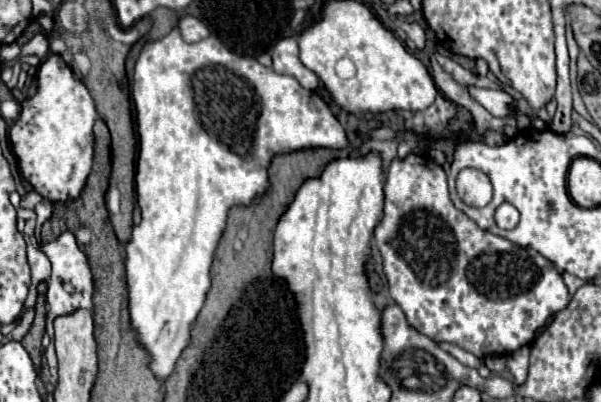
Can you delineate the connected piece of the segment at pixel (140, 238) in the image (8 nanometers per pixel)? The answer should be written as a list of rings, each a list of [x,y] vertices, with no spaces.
[[[171,30],[161,40],[147,40],[137,64],[135,64],[135,76],[131,86],[135,110],[137,110],[137,130],[139,130],[139,160],[137,160],[137,178],[135,178],[135,190],[137,190],[137,202],[141,208],[141,222],[133,228],[133,238],[125,246],[125,272],[127,272],[127,290],[129,290],[129,318],[131,318],[131,330],[137,336],[139,346],[149,356],[149,370],[153,376],[161,382],[169,378],[169,374],[175,368],[177,358],[191,342],[191,326],[203,308],[205,296],[211,286],[211,262],[219,244],[219,238],[225,230],[229,208],[233,206],[251,206],[257,198],[261,198],[269,190],[269,166],[273,156],[277,154],[289,154],[295,150],[305,148],[333,148],[341,150],[347,146],[347,136],[339,120],[331,114],[329,106],[323,102],[323,98],[317,92],[305,90],[293,76],[277,74],[273,68],[261,66],[255,58],[243,58],[233,52],[229,52],[217,38],[207,38],[197,44],[187,44],[179,36],[179,30]]]

